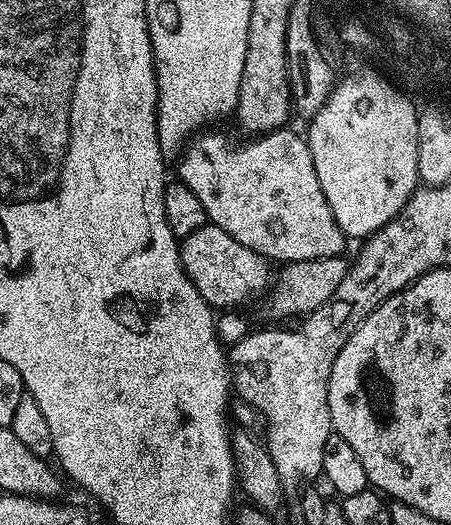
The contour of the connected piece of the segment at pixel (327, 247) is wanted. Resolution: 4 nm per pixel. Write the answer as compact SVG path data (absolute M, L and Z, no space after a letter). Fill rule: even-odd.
M287 127L277 128L275 132L265 132L255 138L248 138L245 144L239 144L236 140L231 140L224 132L212 132L216 130L204 130L199 133L187 145L186 151L179 157L180 176L179 183L185 184L194 194L198 194L198 199L202 201L202 206L206 206L206 214L211 223L217 224L230 238L242 242L242 246L250 246L258 254L262 254L269 262L291 262L293 260L313 260L314 258L330 258L331 256L341 255L345 250L344 243L346 237L344 231L338 226L330 206L326 202L326 194L322 194L322 186L318 182L318 170L314 170L314 158L308 149L308 141L303 135L296 132L288 132Z

